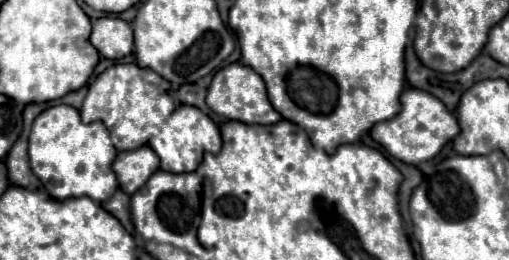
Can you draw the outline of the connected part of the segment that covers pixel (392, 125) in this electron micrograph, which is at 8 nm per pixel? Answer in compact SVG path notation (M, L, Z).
M405 88L401 94L401 112L385 122L379 122L371 128L371 138L381 144L393 158L419 166L421 162L427 162L435 158L441 148L459 134L459 124L457 118L445 108L439 98L431 96L429 92L417 90L417 88Z

